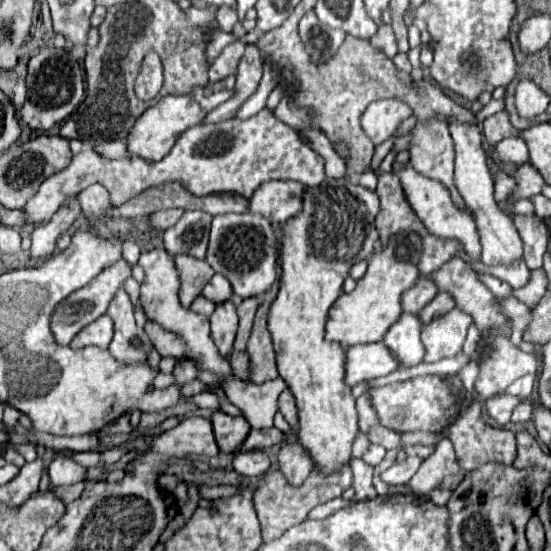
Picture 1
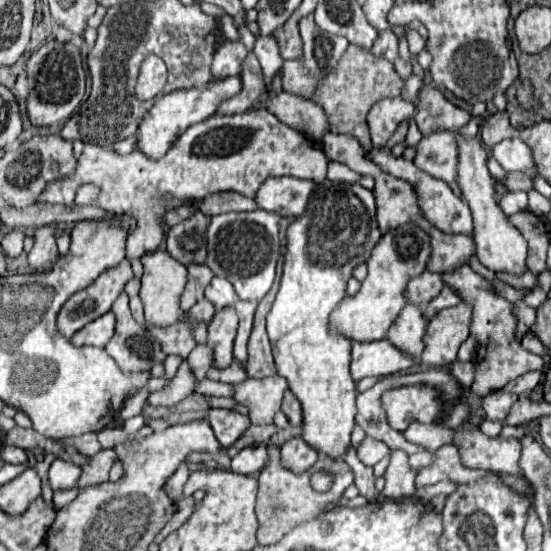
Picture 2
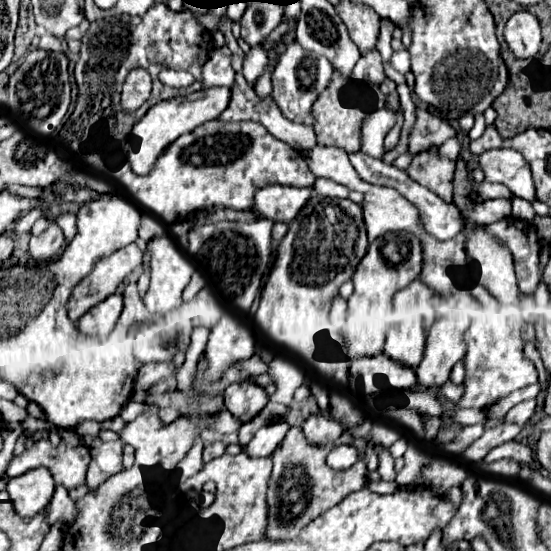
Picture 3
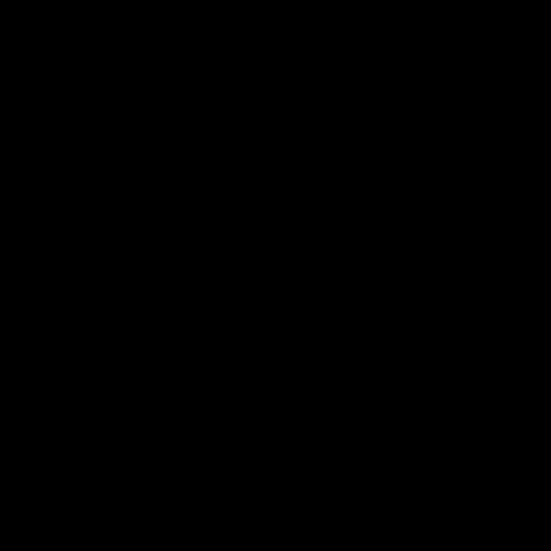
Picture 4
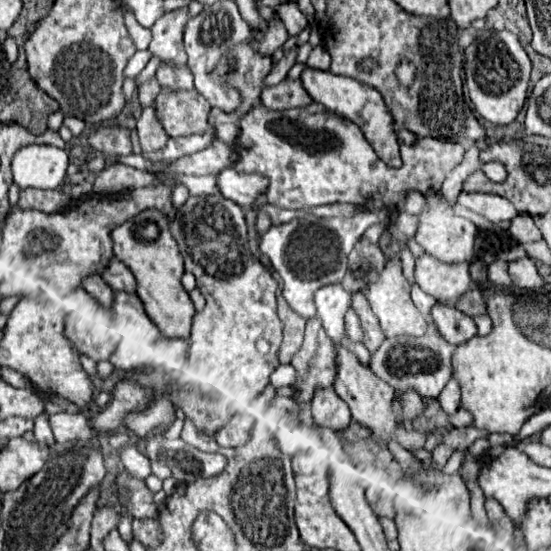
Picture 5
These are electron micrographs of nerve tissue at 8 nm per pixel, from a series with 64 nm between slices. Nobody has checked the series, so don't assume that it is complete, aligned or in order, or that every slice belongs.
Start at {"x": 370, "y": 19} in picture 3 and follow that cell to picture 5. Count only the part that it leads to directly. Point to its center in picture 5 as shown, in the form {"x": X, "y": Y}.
{"x": 168, "y": 32}

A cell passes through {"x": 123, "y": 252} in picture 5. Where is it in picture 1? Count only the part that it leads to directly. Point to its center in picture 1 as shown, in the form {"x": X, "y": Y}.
{"x": 362, "y": 317}

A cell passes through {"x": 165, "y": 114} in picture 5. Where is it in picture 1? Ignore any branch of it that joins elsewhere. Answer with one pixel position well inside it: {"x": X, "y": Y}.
{"x": 336, "y": 92}

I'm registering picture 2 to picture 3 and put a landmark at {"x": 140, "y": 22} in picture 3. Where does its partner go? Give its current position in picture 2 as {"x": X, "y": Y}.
{"x": 155, "y": 10}

